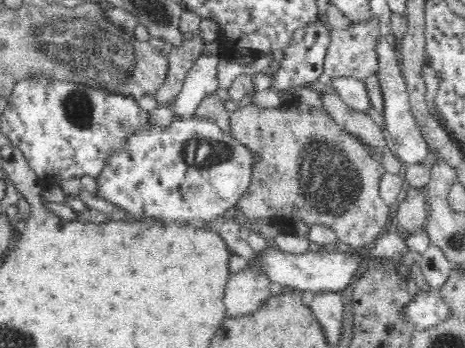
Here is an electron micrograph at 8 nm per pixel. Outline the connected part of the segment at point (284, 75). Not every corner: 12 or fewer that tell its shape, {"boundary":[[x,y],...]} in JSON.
{"boundary":[[318,20],[294,32],[275,74],[278,91],[323,73],[328,31]]}

